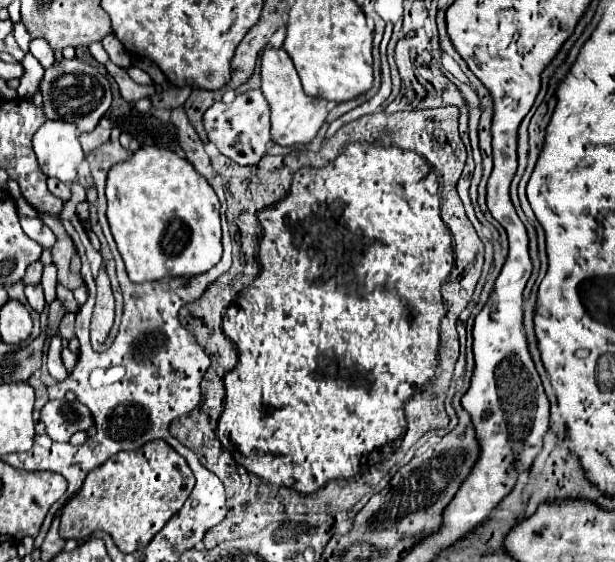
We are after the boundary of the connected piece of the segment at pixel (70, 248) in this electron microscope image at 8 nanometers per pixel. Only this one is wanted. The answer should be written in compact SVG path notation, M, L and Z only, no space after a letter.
M41 213L39 217L49 225L49 229L51 229L51 231L55 233L55 237L57 237L55 245L51 247L53 265L57 267L57 273L69 273L69 261L71 261L71 257L75 255L75 245L73 245L73 241L71 241L71 237L65 233L63 225L59 223L59 219L49 217L49 215L45 215L45 213Z

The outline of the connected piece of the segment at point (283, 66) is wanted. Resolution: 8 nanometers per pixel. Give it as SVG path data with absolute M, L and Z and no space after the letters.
M265 49L261 57L261 91L271 107L271 137L275 143L291 147L291 145L307 145L317 135L319 127L327 117L327 101L307 97L303 93L299 75L293 67L291 57L285 49Z

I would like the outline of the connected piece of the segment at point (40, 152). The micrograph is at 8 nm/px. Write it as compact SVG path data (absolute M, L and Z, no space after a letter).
M47 121L35 133L33 149L47 177L55 177L67 185L77 179L77 167L85 155L75 125L67 121Z

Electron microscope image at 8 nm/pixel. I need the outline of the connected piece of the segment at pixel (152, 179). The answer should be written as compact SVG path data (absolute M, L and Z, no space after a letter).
M155 145L141 147L127 161L111 167L105 193L109 201L107 219L111 225L111 233L125 261L127 275L133 283L159 281L163 277L199 275L219 263L223 253L219 199L213 187L205 181L203 175L195 171L195 167L187 159Z

